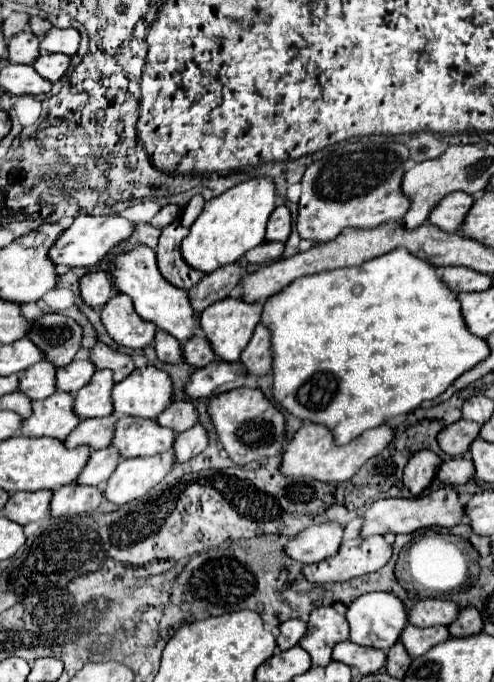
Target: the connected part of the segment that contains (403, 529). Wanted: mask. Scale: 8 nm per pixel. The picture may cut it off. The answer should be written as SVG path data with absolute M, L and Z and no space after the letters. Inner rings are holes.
M441 487L427 497L413 499L381 499L375 501L365 513L365 525L361 529L361 537L369 535L385 535L385 533L413 533L421 527L455 527L463 519L463 503L459 501L459 493L455 487Z

